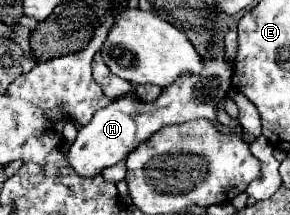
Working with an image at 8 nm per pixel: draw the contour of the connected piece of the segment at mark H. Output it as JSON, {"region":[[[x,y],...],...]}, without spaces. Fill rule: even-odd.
{"region":[[[216,47],[208,51],[204,55],[204,61],[206,65],[200,75],[182,75],[180,79],[176,79],[176,83],[172,83],[172,87],[162,89],[160,99],[156,99],[156,103],[144,103],[144,101],[134,101],[132,97],[120,97],[108,107],[96,111],[92,121],[78,129],[78,137],[70,145],[66,153],[68,167],[80,177],[100,175],[104,167],[126,159],[126,155],[132,149],[136,149],[144,139],[152,137],[156,129],[172,123],[184,123],[198,117],[208,117],[222,129],[222,125],[216,121],[214,109],[218,103],[222,103],[222,97],[226,97],[226,93],[230,91],[232,71],[224,61],[224,49]]]}

